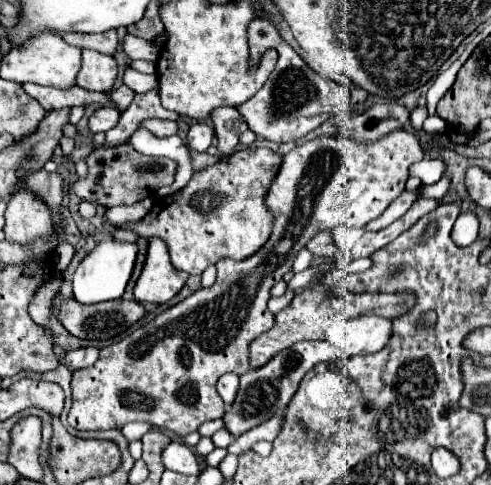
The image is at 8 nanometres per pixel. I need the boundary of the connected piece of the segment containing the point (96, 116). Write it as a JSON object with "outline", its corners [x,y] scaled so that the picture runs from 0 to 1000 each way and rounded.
{"outline":[[[204,221],[187,233],[187,241],[179,245],[179,262],[187,274],[200,270],[220,270],[224,262],[232,262],[232,254],[240,254],[240,229],[232,221]]]}

